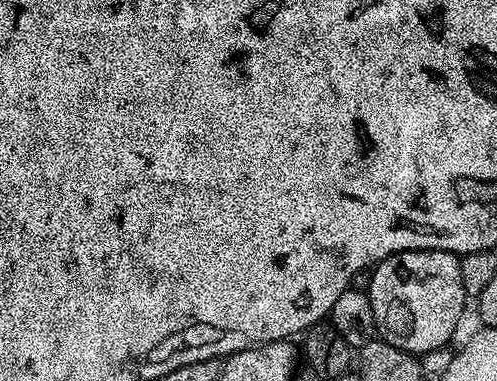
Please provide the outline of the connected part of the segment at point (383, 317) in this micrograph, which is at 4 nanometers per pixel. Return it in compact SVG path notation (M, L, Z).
M406 250L389 256L370 271L369 293L378 337L408 354L422 356L430 350L446 347L463 318L463 305L469 302L465 284L461 284L460 255L447 250Z

